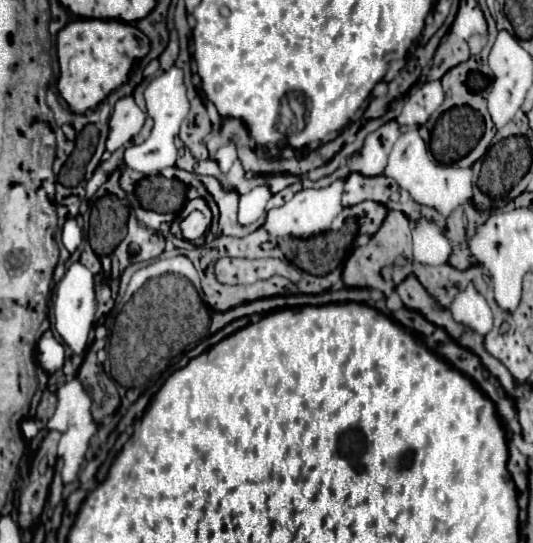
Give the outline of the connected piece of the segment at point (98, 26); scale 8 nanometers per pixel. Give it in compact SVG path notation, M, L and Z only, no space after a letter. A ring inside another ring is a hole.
M76 20L58 32L58 94L66 100L74 114L84 114L106 100L110 92L128 80L136 60L150 50L148 38L134 26L118 20Z

